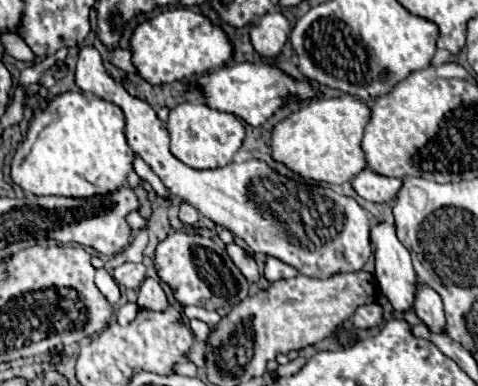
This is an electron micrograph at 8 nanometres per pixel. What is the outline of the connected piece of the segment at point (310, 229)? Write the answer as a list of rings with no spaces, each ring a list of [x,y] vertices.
[[[83,46],[79,50],[75,82],[83,92],[93,92],[103,100],[117,104],[125,112],[129,146],[151,166],[151,170],[175,196],[193,204],[217,226],[231,230],[253,252],[279,258],[281,262],[297,268],[299,274],[311,278],[329,278],[339,272],[361,270],[373,254],[369,238],[371,216],[353,198],[341,196],[315,182],[279,176],[263,160],[229,162],[223,168],[211,170],[195,170],[181,164],[181,160],[169,152],[169,132],[157,118],[155,110],[145,100],[133,98],[105,72],[95,46]]]

